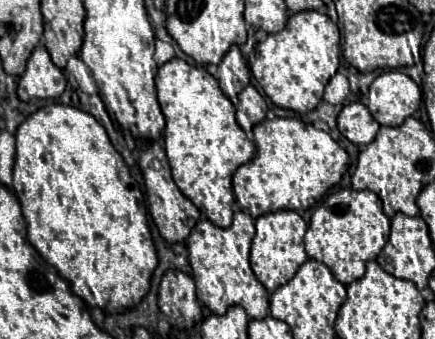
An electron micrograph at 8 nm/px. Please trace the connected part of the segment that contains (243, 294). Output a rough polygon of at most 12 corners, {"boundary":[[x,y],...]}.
{"boundary":[[202,218],[186,238],[198,300],[266,318],[270,294],[250,268],[254,218]]}

